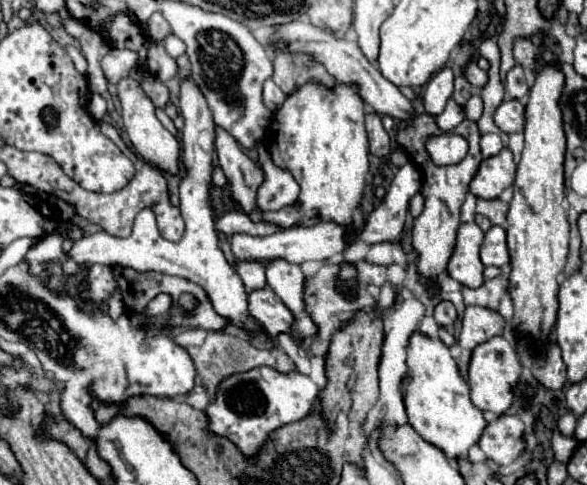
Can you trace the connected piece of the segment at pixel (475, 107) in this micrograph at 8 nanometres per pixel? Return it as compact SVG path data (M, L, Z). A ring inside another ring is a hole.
M478 91L472 93L472 97L468 99L468 103L464 105L464 115L466 119L472 119L472 121L478 121L480 115L482 115L482 97Z

